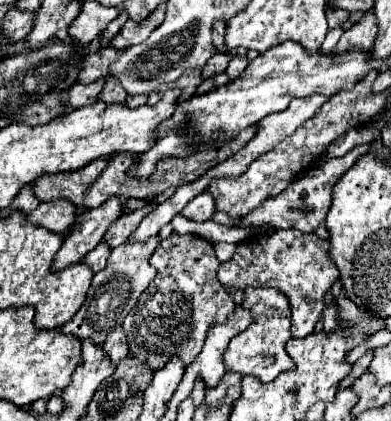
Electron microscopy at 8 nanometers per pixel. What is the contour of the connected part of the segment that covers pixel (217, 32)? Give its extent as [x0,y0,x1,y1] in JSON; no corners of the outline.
[212,23,228,53]

